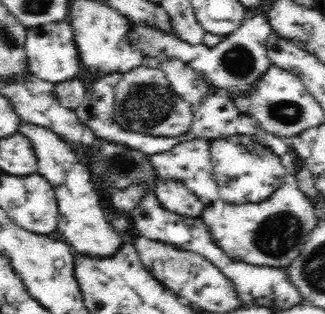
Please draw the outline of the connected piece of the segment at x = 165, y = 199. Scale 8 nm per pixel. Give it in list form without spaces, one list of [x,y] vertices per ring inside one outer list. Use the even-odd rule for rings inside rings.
[[[165,178],[159,182],[156,195],[161,206],[178,215],[199,217],[205,208],[205,203],[201,202],[196,194],[193,194],[185,184],[172,178]]]

